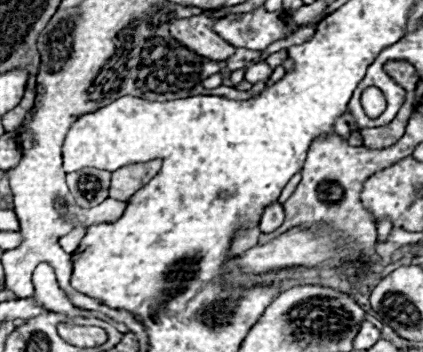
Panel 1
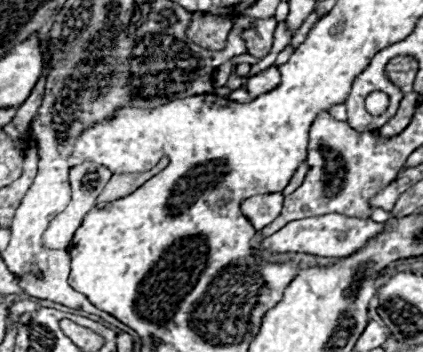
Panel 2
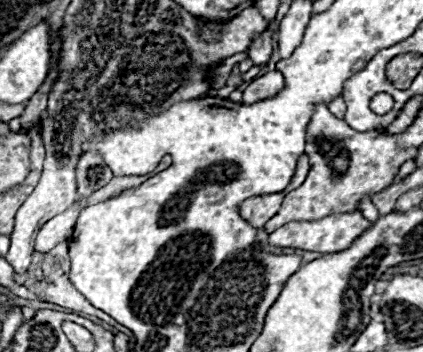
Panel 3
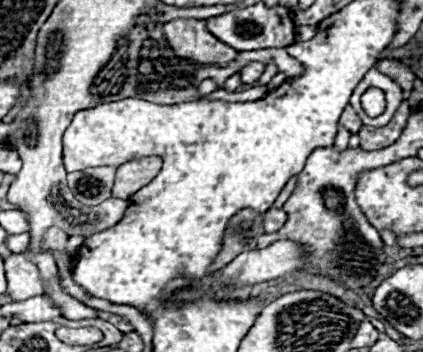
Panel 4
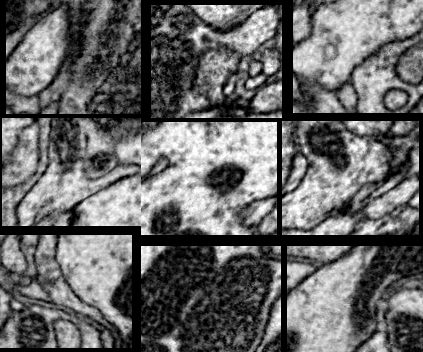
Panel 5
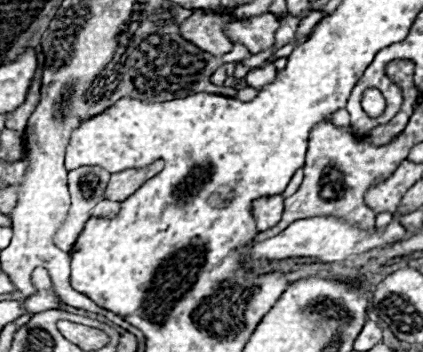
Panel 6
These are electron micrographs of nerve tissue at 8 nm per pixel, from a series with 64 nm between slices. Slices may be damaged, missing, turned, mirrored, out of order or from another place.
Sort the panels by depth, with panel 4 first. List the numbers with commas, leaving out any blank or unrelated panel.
4, 1, 6, 2, 3, 5

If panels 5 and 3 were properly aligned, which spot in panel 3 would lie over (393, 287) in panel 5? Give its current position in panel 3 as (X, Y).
(388, 276)

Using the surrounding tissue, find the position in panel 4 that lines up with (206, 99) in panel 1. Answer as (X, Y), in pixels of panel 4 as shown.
(206, 99)

